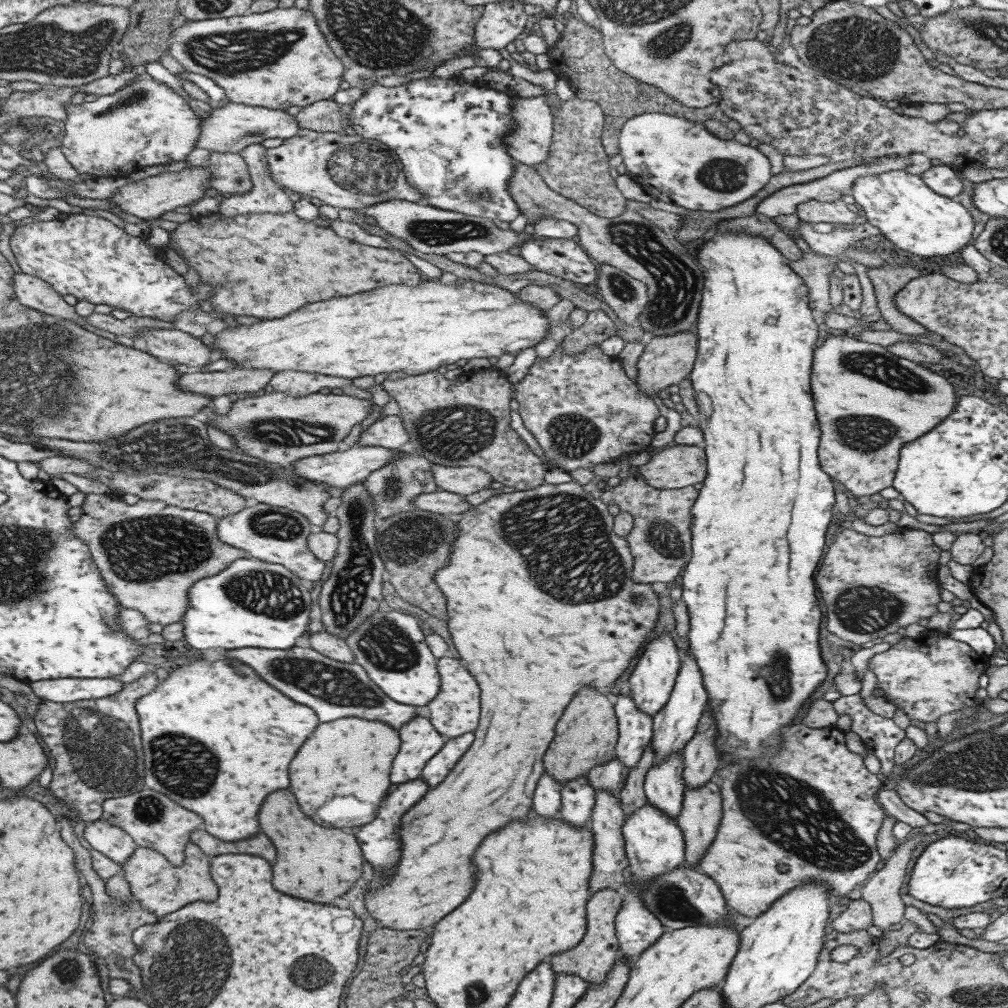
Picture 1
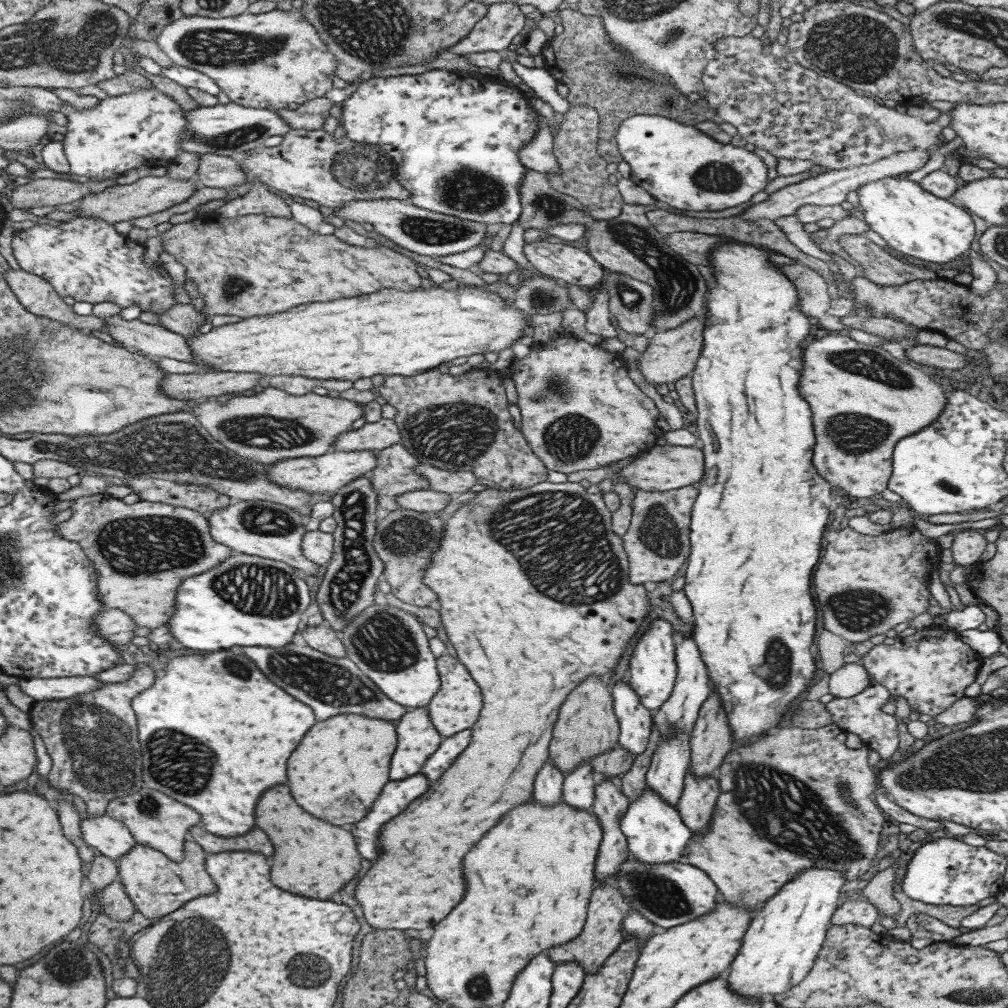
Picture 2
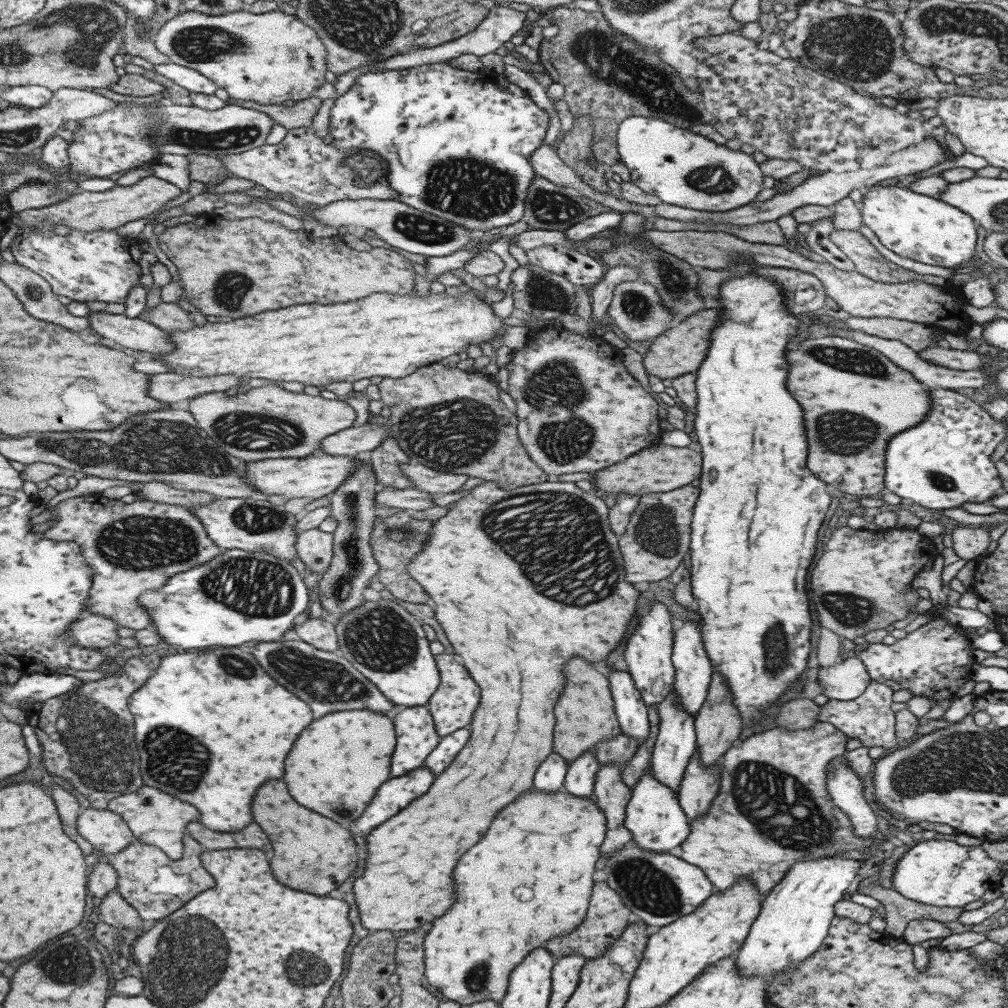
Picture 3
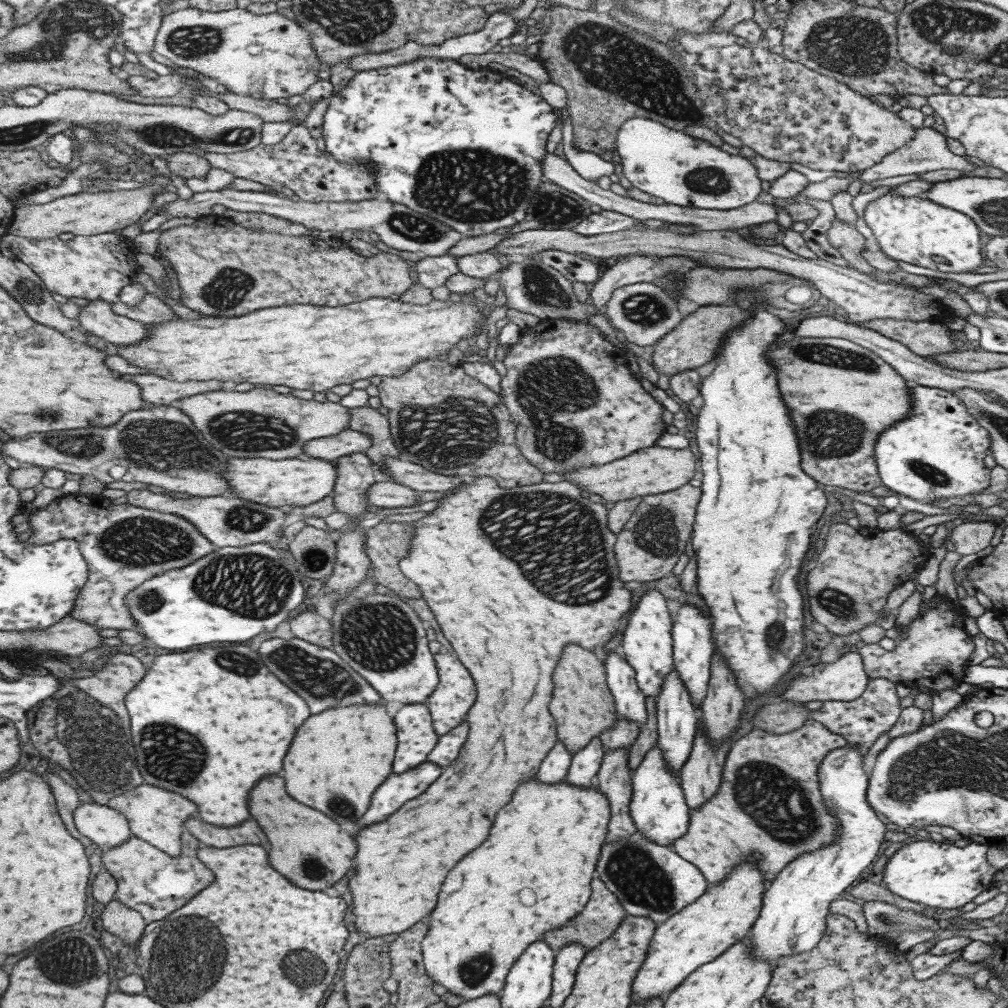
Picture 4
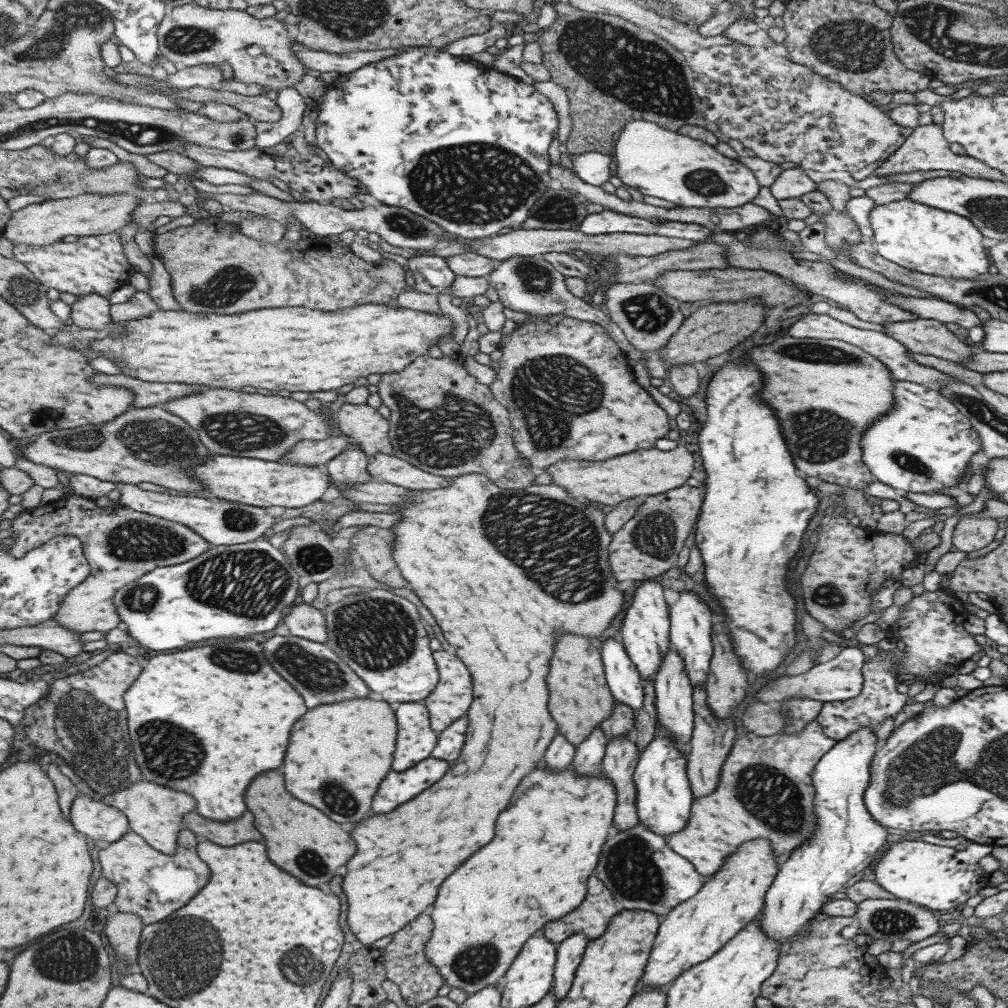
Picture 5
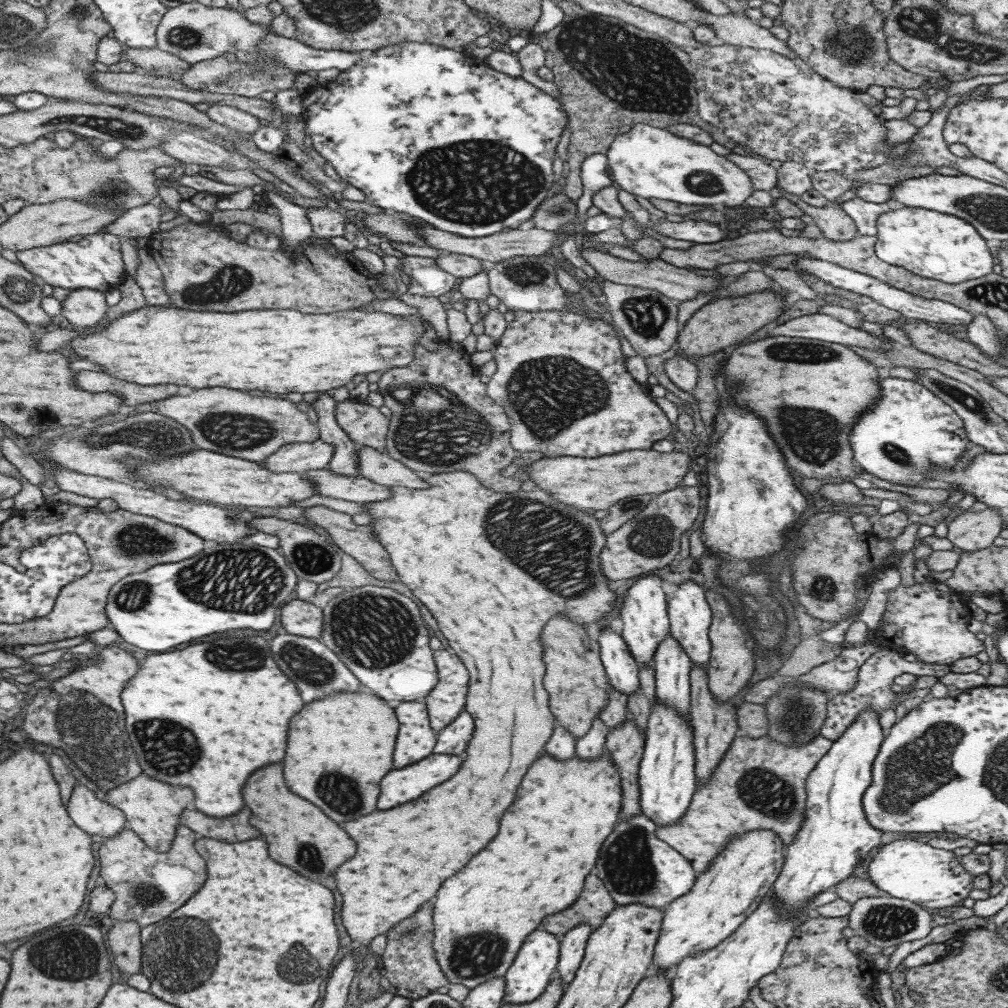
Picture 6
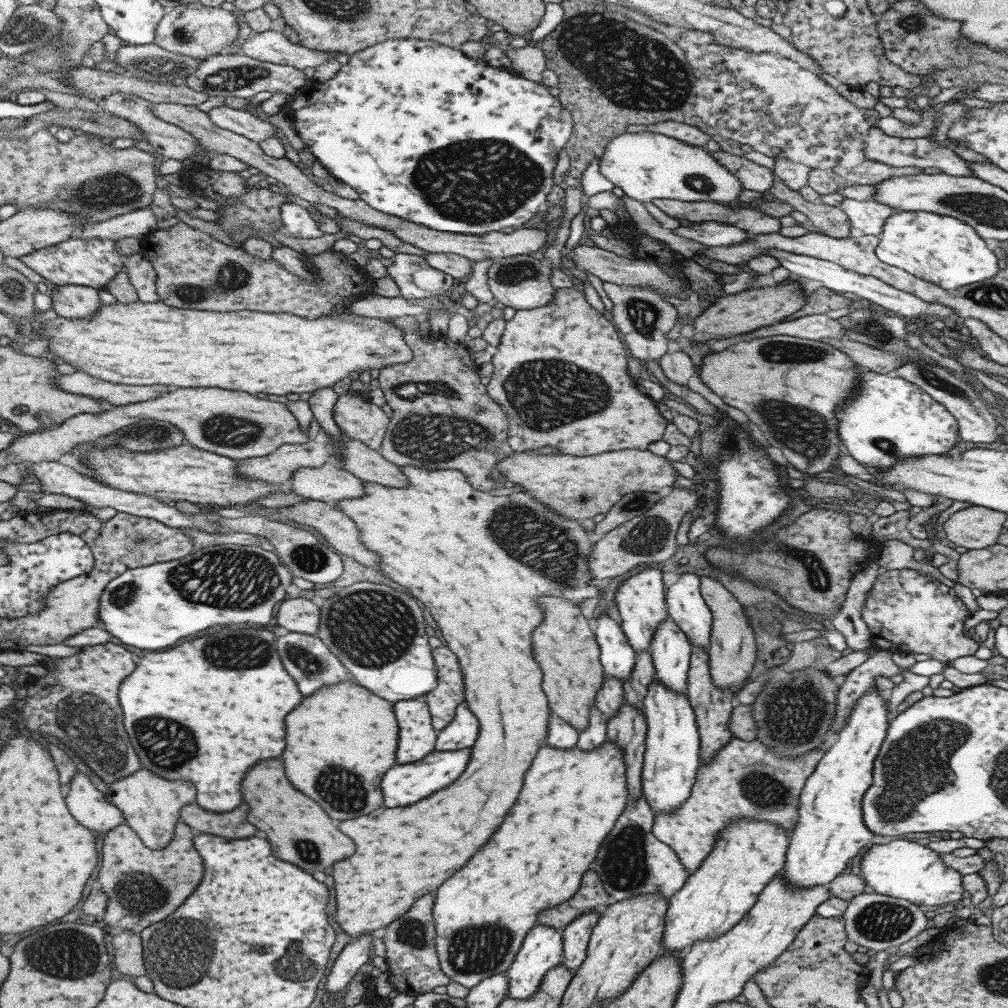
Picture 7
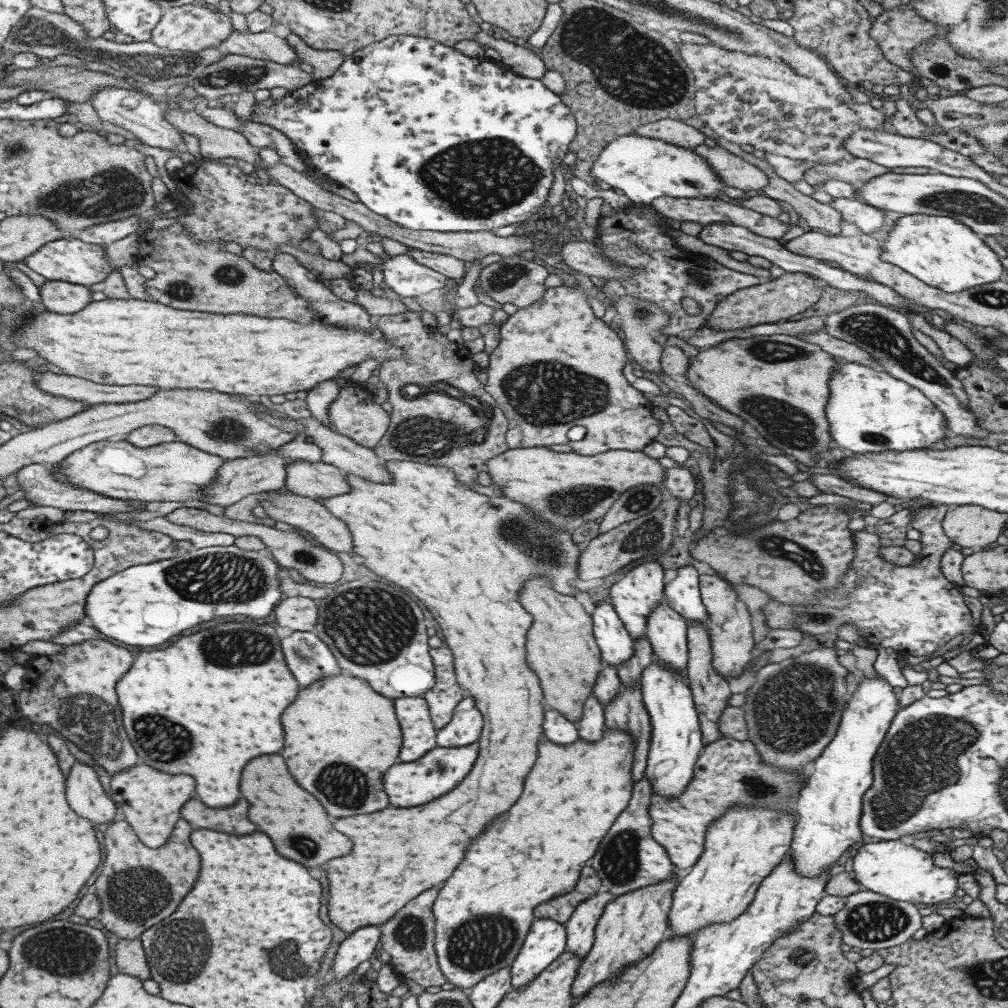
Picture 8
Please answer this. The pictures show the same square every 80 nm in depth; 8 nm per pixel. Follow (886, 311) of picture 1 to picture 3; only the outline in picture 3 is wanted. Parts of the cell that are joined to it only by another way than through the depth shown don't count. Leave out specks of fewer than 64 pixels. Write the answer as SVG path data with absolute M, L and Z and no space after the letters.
M833 229L828 237L851 260L855 266L855 271L871 280L887 284L895 284L905 280L918 280L937 286L949 284L945 278L905 271L905 269L889 262L858 230Z

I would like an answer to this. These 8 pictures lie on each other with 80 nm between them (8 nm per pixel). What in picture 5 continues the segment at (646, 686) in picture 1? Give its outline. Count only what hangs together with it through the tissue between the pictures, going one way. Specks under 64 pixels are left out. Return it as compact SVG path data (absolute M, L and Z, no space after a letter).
M643 581L633 592L629 606L623 612L623 619L619 632L621 644L628 659L635 665L641 682L653 680L666 650L671 648L669 630L668 607L664 602L662 586L655 581Z

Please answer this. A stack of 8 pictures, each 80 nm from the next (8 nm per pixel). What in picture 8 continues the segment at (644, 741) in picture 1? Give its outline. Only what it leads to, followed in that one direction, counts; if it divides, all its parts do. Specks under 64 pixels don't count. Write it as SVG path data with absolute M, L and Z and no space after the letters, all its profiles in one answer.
M607 602L597 603L590 617L591 634L600 650L601 662L613 665L616 670L621 661L632 655L634 642Z

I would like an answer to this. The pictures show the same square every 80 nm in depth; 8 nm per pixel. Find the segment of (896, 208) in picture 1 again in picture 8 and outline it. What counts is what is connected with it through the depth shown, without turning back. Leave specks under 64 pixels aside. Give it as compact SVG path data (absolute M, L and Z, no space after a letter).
M901 215L894 220L881 248L882 261L890 262L921 282L946 293L995 282L1003 277L1006 268L1006 262L998 258L975 232L948 216Z

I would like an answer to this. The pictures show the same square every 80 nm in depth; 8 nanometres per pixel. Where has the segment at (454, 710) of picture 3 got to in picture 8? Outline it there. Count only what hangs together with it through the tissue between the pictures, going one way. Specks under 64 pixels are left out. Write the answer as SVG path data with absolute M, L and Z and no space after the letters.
M430 648L428 653L434 668L434 683L421 696L427 703L433 728L439 730L449 722L455 705L465 693L456 683L449 648Z

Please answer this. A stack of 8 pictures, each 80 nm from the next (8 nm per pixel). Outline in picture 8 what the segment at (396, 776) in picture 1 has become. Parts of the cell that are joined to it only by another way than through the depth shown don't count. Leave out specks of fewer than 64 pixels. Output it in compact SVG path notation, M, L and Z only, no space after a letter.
M422 696L396 698L391 701L403 738L398 760L417 760L436 745L437 730L433 728L427 703Z

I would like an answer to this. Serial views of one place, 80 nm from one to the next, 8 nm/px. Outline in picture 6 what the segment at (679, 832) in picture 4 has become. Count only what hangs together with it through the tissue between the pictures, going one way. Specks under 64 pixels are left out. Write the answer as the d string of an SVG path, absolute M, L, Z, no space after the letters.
M655 696L652 700L646 729L644 730L644 746L639 761L637 782L639 787L640 811L651 819L657 827L672 825L683 816L688 807L692 794L696 789L696 776L694 773L694 752L691 741L693 741L692 726L682 719L671 707L660 703Z

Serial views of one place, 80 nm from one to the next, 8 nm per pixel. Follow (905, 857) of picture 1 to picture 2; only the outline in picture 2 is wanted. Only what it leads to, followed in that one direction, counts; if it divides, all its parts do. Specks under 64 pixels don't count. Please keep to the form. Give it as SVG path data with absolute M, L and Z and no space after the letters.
M893 863L882 871L878 871L860 890L860 894L867 898L867 902L871 903L879 914L889 916L889 918L893 918L900 909L899 903L894 900L891 892L895 884L895 872L893 871L895 866Z

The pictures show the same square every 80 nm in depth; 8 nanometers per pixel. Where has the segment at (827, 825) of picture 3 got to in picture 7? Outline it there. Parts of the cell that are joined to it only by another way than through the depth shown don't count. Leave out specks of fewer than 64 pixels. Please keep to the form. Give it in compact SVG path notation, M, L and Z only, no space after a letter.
M731 738L704 764L698 765L691 792L670 813L655 813L652 835L677 855L687 871L694 871L709 854L715 834L733 820L757 819L789 828L797 820L799 795L805 779L812 773L825 748L819 745L799 756L773 754L757 740Z

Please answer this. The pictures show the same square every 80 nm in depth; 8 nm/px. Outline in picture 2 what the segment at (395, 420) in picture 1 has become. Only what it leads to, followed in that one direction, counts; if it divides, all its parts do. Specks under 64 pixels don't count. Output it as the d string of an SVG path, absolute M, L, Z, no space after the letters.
M381 417L376 422L365 422L360 428L342 432L334 438L332 446L341 452L376 451L400 444L399 433L391 419Z

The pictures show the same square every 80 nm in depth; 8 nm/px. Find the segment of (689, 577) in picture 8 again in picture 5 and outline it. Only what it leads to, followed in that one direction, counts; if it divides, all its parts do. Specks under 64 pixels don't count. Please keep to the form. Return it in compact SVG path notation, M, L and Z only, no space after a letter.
M692 591L680 592L679 600L668 608L670 646L682 656L692 688L695 685L704 686L712 655L710 632L713 615L712 605L703 604L703 600Z

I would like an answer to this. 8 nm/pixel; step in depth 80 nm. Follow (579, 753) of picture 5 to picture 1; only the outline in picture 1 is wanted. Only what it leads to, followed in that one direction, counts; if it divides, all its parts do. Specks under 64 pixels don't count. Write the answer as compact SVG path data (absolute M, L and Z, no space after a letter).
M586 774L568 780L560 787L559 818L574 827L589 826L594 793Z

